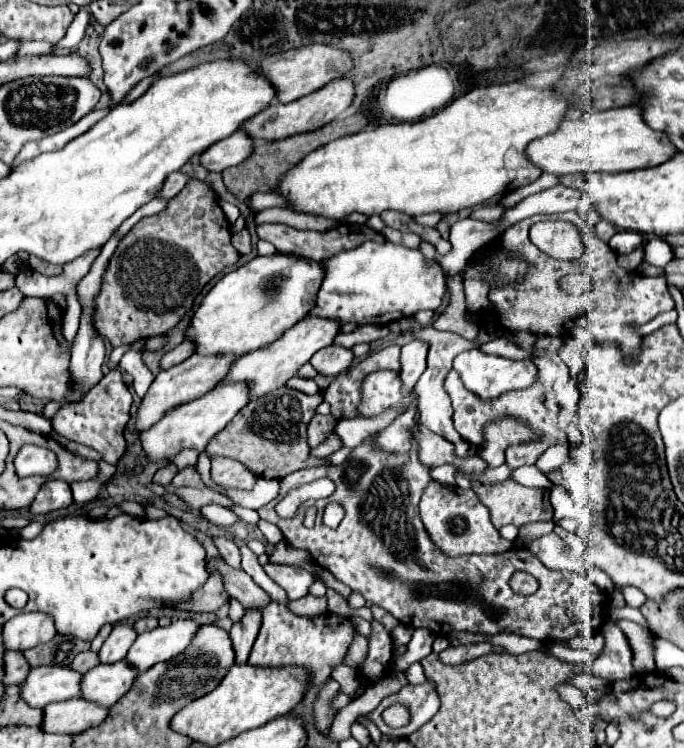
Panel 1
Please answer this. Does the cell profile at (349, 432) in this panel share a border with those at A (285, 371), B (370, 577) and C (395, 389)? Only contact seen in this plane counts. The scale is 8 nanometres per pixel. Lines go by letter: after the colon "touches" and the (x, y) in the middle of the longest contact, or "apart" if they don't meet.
A: apart
B: touches (362, 441)
C: touches (380, 413)

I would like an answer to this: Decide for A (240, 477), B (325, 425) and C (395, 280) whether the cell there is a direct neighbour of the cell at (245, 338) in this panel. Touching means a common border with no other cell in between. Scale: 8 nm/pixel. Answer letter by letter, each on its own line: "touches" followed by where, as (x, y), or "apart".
A: apart
B: apart
C: touches (318, 289)

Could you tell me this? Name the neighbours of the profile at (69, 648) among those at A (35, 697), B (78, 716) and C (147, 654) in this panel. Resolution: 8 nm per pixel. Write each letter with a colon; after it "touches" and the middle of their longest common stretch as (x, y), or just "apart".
A: touches (50, 665)
B: apart
C: apart

